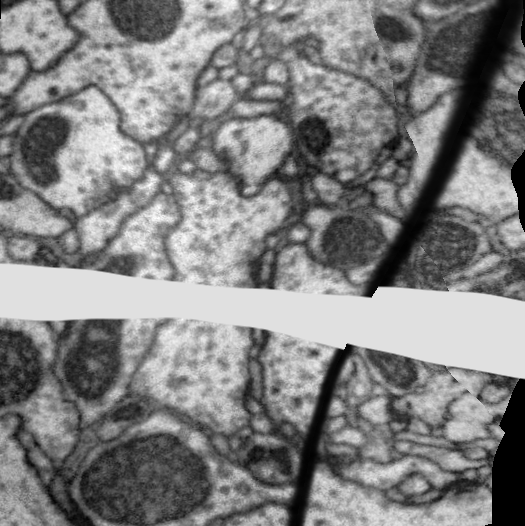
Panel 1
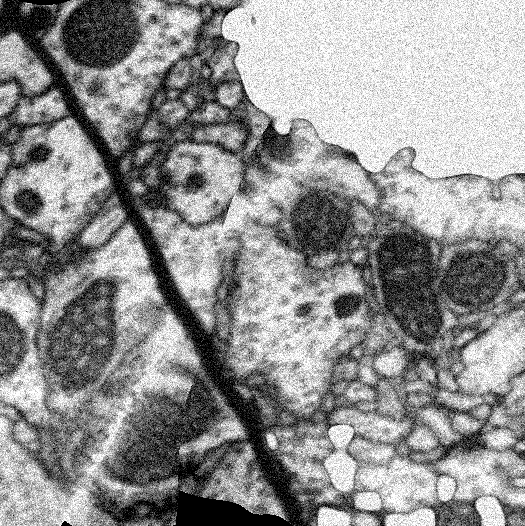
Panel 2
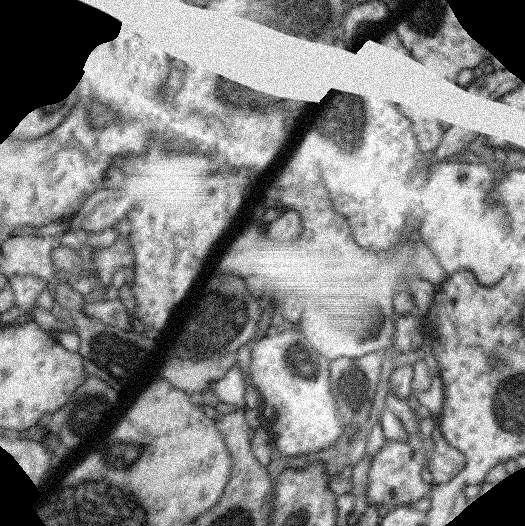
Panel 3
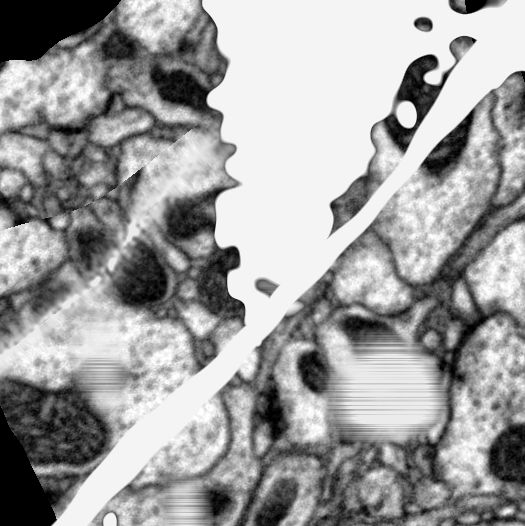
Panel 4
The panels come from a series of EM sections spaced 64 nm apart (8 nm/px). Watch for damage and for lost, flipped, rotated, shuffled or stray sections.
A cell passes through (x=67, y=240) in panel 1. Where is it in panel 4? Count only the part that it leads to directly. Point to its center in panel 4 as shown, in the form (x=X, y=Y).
(x=507, y=275)

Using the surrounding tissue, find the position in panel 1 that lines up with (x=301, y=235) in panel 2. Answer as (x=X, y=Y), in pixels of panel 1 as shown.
(x=329, y=252)

